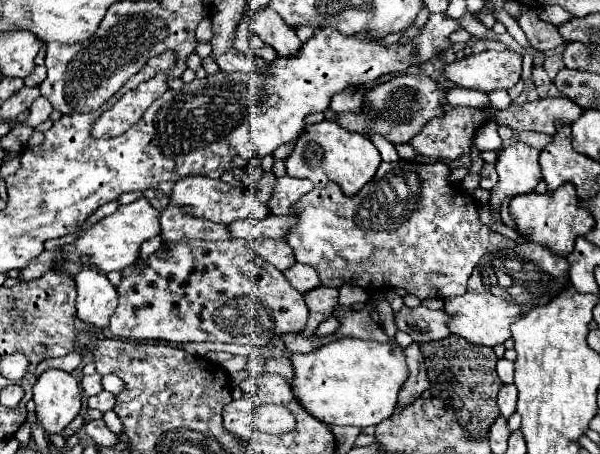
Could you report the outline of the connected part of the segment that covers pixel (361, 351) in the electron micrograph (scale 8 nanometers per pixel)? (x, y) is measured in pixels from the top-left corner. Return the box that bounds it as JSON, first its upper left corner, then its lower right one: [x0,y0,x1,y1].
[291,338,409,426]

